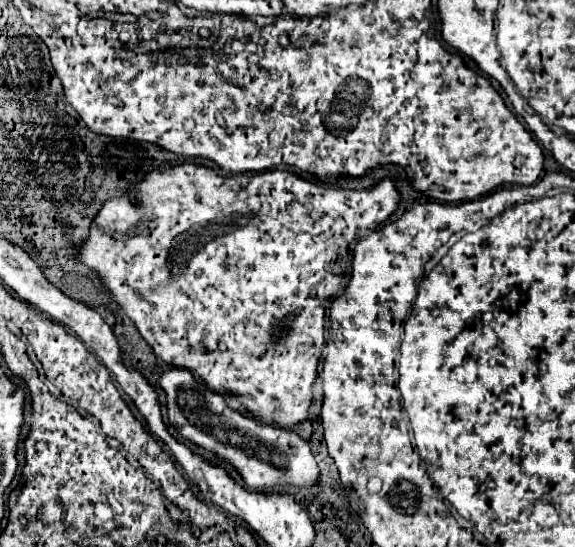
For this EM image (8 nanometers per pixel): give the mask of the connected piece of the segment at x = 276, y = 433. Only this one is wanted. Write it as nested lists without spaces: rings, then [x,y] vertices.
[[[173,368],[167,370],[161,380],[161,388],[167,394],[169,422],[175,430],[197,446],[215,452],[219,458],[229,460],[251,490],[271,492],[277,486],[313,486],[319,478],[317,462],[309,450],[309,444],[287,428],[275,428],[261,424],[249,416],[231,410],[223,396],[199,382],[189,370]]]

